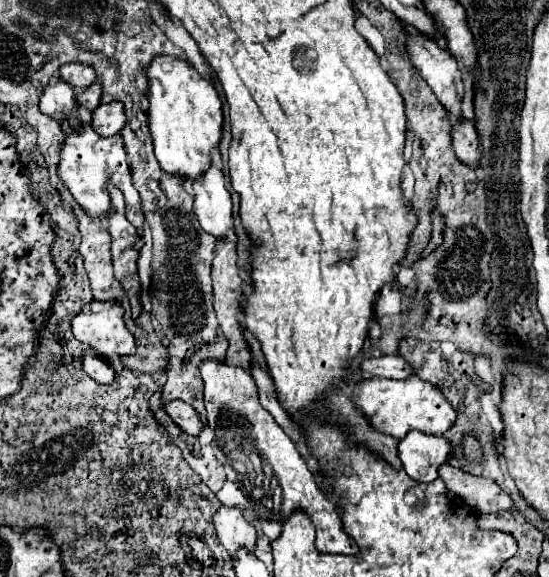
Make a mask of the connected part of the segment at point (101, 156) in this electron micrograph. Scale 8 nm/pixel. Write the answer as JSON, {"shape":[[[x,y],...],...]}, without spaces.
{"shape":[[[62,121],[64,143],[60,151],[58,175],[64,185],[72,191],[74,199],[82,205],[82,209],[90,217],[106,217],[110,209],[108,185],[116,185],[126,199],[126,205],[132,209],[140,209],[140,195],[136,193],[130,177],[130,165],[126,161],[124,143],[120,137],[100,137],[90,123],[82,123],[80,129],[72,129],[68,121]]]}

